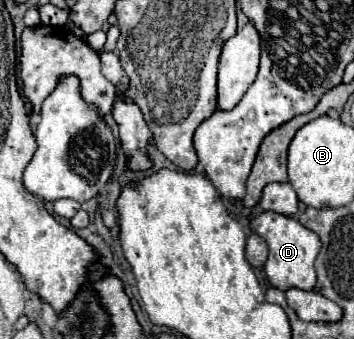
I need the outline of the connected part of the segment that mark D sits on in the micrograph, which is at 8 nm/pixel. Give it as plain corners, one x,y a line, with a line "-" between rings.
260,212
250,220
252,232
262,236
268,244
268,260
264,264
264,272
272,286
280,290
288,288
300,288
300,290
312,290
316,284
316,272
314,272
314,260
322,248
322,242
316,232
302,226
296,218
278,214
278,212

